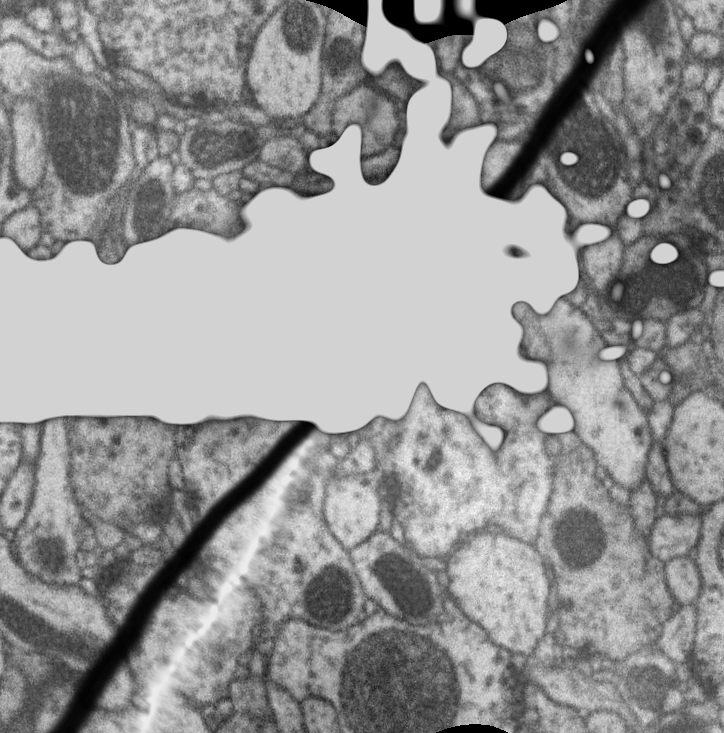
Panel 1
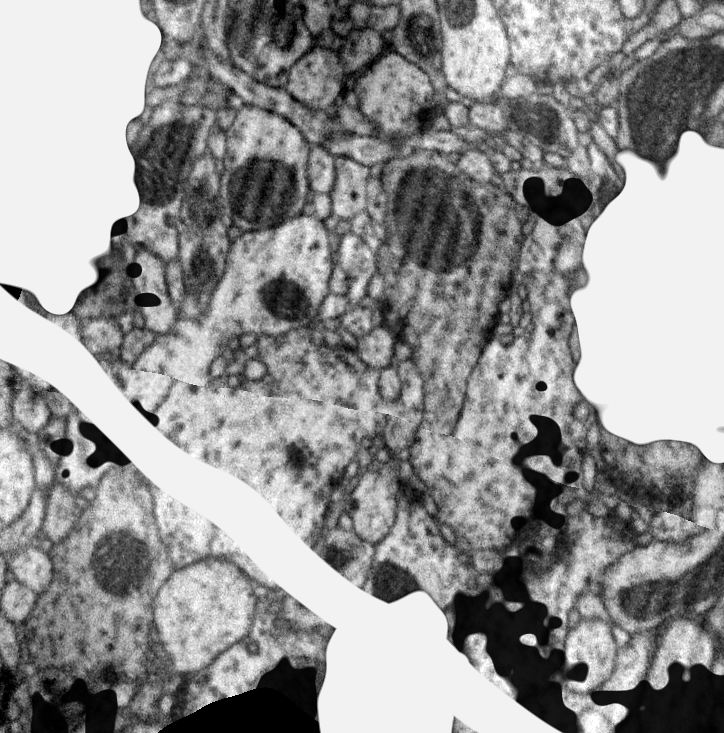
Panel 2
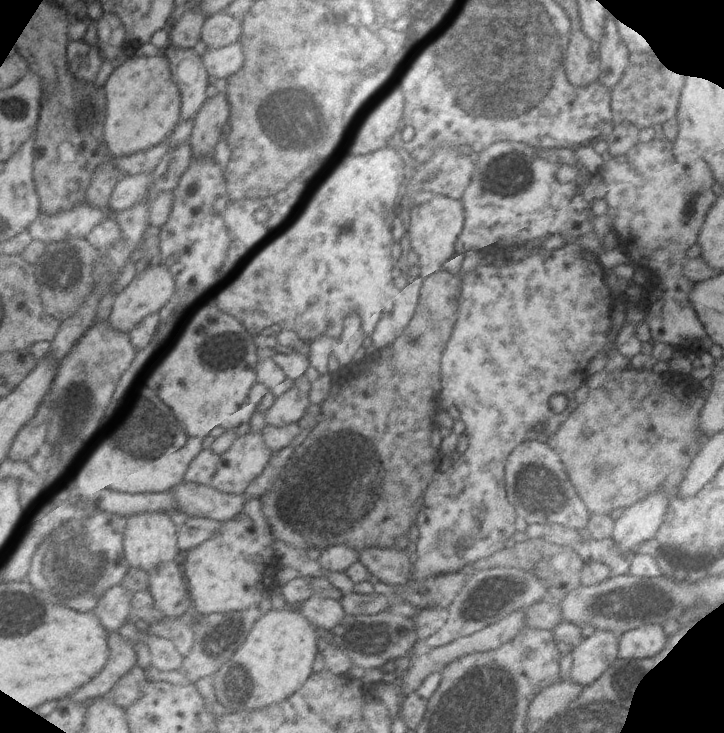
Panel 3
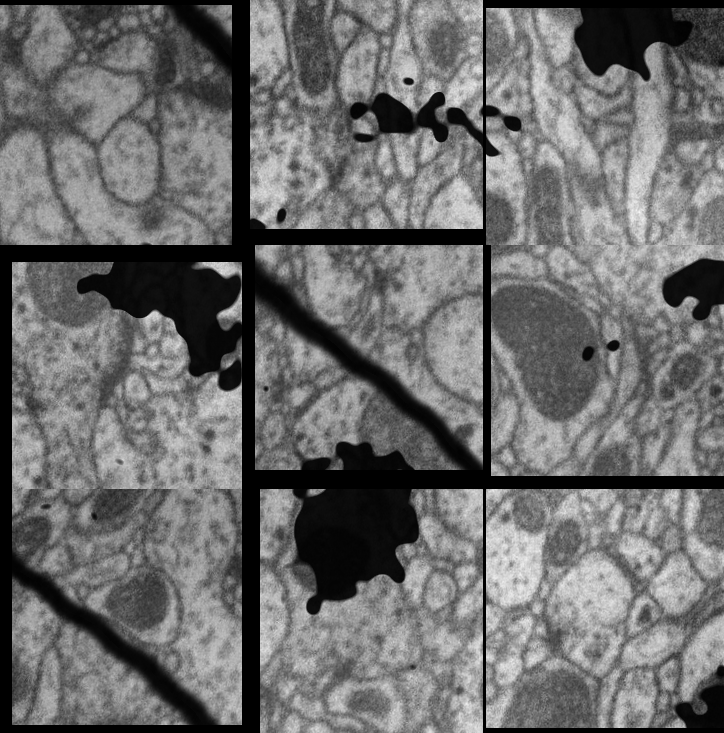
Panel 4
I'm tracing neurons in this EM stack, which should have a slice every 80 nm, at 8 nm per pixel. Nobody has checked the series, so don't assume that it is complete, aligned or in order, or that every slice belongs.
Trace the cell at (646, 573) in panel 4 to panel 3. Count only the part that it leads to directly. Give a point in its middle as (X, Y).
(167, 588)

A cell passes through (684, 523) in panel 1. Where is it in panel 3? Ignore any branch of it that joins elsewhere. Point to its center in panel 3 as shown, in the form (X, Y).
(220, 62)

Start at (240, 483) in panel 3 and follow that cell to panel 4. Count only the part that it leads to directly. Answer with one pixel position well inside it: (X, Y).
(633, 709)

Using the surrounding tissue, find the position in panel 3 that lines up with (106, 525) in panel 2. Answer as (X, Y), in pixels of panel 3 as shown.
(255, 135)

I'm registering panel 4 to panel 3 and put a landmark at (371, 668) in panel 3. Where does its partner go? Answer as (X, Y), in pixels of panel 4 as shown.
(673, 346)

